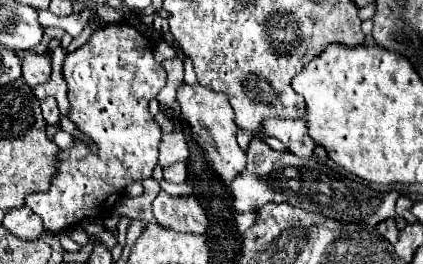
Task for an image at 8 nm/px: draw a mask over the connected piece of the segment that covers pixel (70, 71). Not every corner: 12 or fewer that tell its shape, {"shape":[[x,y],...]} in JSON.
{"shape":[[132,25],[66,57],[70,119],[46,231],[100,219],[152,177],[166,71]]}

